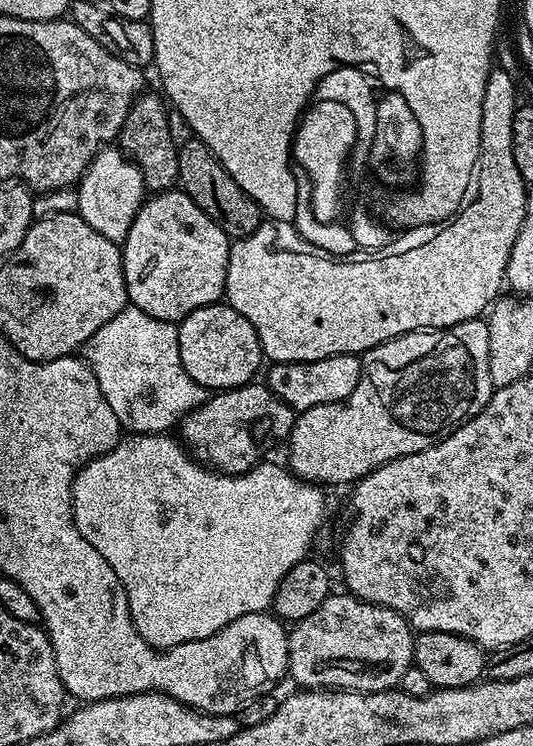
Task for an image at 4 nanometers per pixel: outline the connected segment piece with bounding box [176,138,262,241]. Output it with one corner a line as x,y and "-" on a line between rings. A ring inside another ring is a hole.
195,138
187,140
185,144
179,145
176,157
179,187
229,238
233,241
241,240
258,230
262,222
260,208
244,193
242,186
234,182
219,158
202,141

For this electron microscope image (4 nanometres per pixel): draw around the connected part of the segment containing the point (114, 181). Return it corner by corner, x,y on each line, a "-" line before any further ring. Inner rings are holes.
108,146
100,151
88,171
80,177
78,187
78,206
76,212
102,238
110,238
110,242
123,245
124,240
130,234
130,226
138,214
140,205
146,199
144,176
135,160
129,160
123,151
116,146

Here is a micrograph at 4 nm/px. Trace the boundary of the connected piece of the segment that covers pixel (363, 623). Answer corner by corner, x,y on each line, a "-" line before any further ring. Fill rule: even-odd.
330,594
306,618
295,621
288,634
289,677
297,680
304,690
343,690
345,692
387,692
413,667
414,642
416,636
408,618
386,606
367,604
357,596

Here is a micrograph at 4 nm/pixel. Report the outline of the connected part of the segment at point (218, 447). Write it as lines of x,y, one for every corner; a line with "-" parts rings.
249,382
235,390
220,390
209,397
205,404
187,412
179,421
179,439
187,449
193,460
226,476
243,476
245,472
255,468
261,463
264,451
271,444
285,439
287,433
292,431
292,424
296,421
297,413
288,404
282,404
280,399
272,393
263,383

